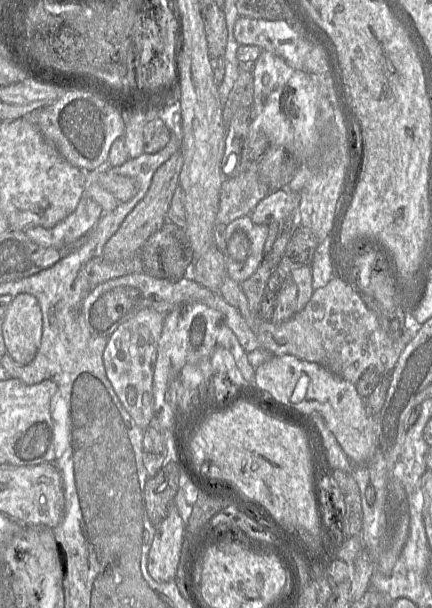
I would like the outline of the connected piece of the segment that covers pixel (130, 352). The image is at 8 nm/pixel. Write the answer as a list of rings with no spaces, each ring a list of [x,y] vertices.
[[[145,308],[121,324],[108,338],[103,364],[108,381],[133,422],[145,430],[153,417],[153,373],[166,314]]]

